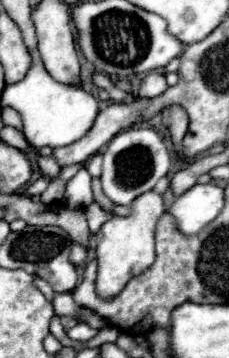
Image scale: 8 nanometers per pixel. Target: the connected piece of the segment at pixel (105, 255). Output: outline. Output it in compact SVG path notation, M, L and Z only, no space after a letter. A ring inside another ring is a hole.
M92 181L94 201L108 211L112 217L98 229L96 233L96 255L98 255L98 293L100 297L114 297L124 289L124 285L134 277L144 273L154 263L154 225L158 217L164 213L162 195L156 191L146 191L140 197L136 197L130 205L130 215L120 217L114 215L114 203L102 193L100 181Z

